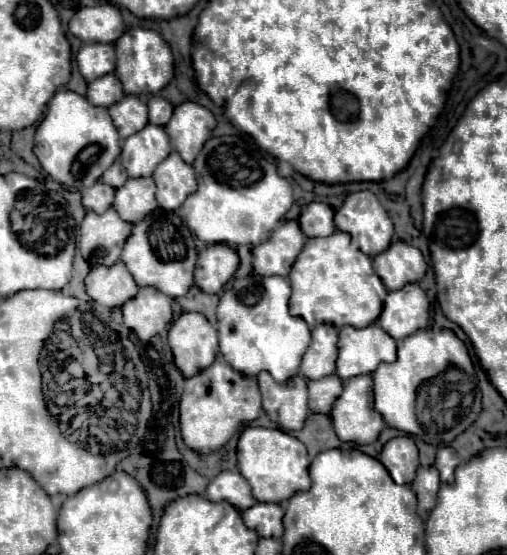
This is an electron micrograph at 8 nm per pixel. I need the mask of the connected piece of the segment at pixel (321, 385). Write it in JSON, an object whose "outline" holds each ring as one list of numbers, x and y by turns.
{"outline":[[329,374,327,378,321,378,321,380,309,380,307,386,309,386,309,408,321,414,331,412,335,398,343,390,341,378,337,374]]}

